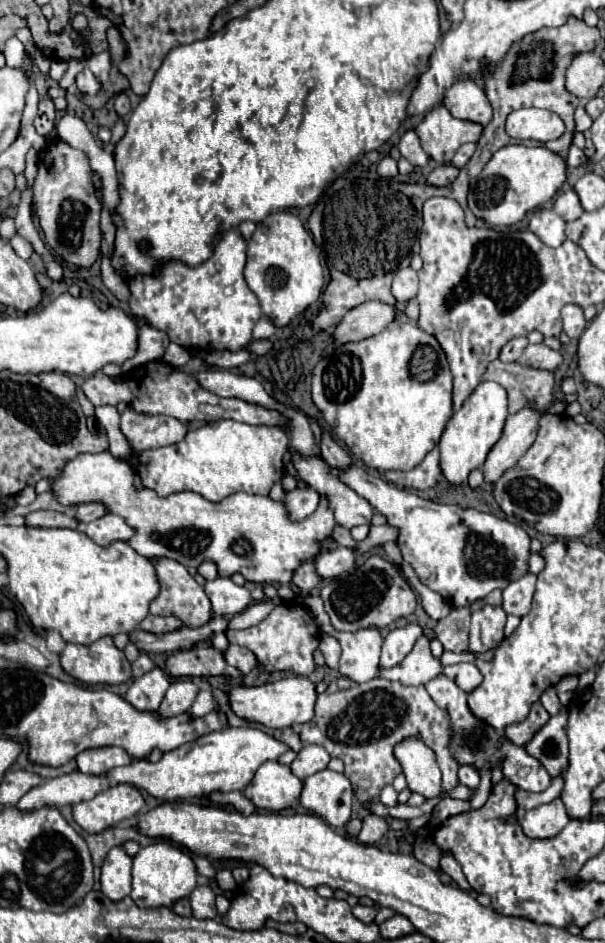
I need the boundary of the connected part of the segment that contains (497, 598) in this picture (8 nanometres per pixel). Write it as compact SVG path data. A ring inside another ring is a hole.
M494 590L494 592L490 592L486 598L482 598L482 600L474 602L474 606L470 606L470 608L472 608L472 610L480 610L480 608L482 608L482 606L486 606L486 604L500 606L500 604L502 604L502 592L500 592L500 590Z

